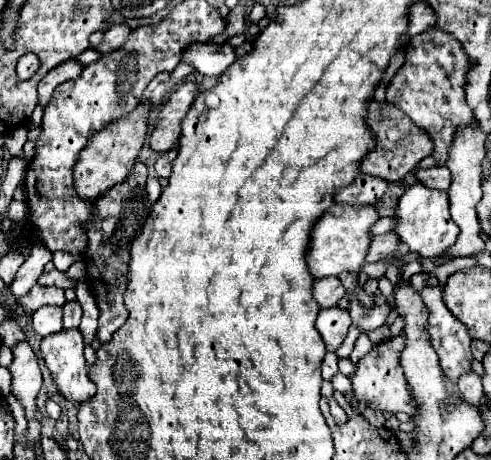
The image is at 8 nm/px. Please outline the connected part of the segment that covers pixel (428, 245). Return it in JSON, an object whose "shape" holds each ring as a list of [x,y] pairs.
{"shape":[[[415,184],[407,188],[407,192],[399,198],[395,210],[395,228],[393,232],[399,236],[403,244],[407,244],[409,252],[417,252],[421,258],[441,256],[449,246],[455,244],[459,228],[453,224],[449,216],[449,196],[447,192],[433,192],[423,184]]]}

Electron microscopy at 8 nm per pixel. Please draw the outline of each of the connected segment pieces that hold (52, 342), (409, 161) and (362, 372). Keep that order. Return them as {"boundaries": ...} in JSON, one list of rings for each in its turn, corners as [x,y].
{"boundaries":[[[[61,330],[59,334],[47,336],[41,340],[41,356],[45,360],[45,366],[51,372],[51,378],[59,390],[61,396],[65,396],[71,402],[83,404],[89,398],[93,398],[93,382],[87,376],[87,366],[83,358],[83,336],[79,330]]],[[[373,98],[369,102],[365,124],[375,138],[375,148],[361,158],[359,168],[361,168],[363,174],[377,176],[385,182],[399,182],[425,156],[429,156],[433,152],[433,140],[429,138],[429,134],[423,128],[417,128],[417,124],[413,124],[413,120],[409,120],[409,116],[405,112],[401,112],[397,106],[389,104],[387,100],[379,102],[379,100]]],[[[403,334],[373,346],[373,350],[369,354],[365,354],[355,364],[355,372],[349,376],[349,380],[351,380],[351,386],[353,386],[355,398],[359,402],[365,402],[367,408],[381,410],[381,412],[391,412],[391,414],[397,414],[397,412],[411,414],[413,412],[409,394],[405,392],[405,378],[403,378],[401,364],[399,364],[401,346],[405,346],[405,336]]]]}

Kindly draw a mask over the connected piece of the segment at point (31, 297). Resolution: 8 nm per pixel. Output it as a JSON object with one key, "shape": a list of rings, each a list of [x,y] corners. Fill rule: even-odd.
{"shape":[[[33,286],[25,296],[17,298],[17,304],[27,312],[33,314],[35,310],[39,310],[41,306],[47,304],[55,304],[55,306],[63,306],[65,304],[65,290],[55,288],[55,286]]]}

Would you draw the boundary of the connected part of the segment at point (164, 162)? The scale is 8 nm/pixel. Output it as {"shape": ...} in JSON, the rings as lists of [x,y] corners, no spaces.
{"shape":[[[171,150],[171,152],[165,152],[165,154],[157,160],[155,170],[157,170],[157,174],[159,174],[161,178],[169,178],[169,176],[171,176],[171,164],[173,164],[173,158],[175,158],[175,152]]]}

